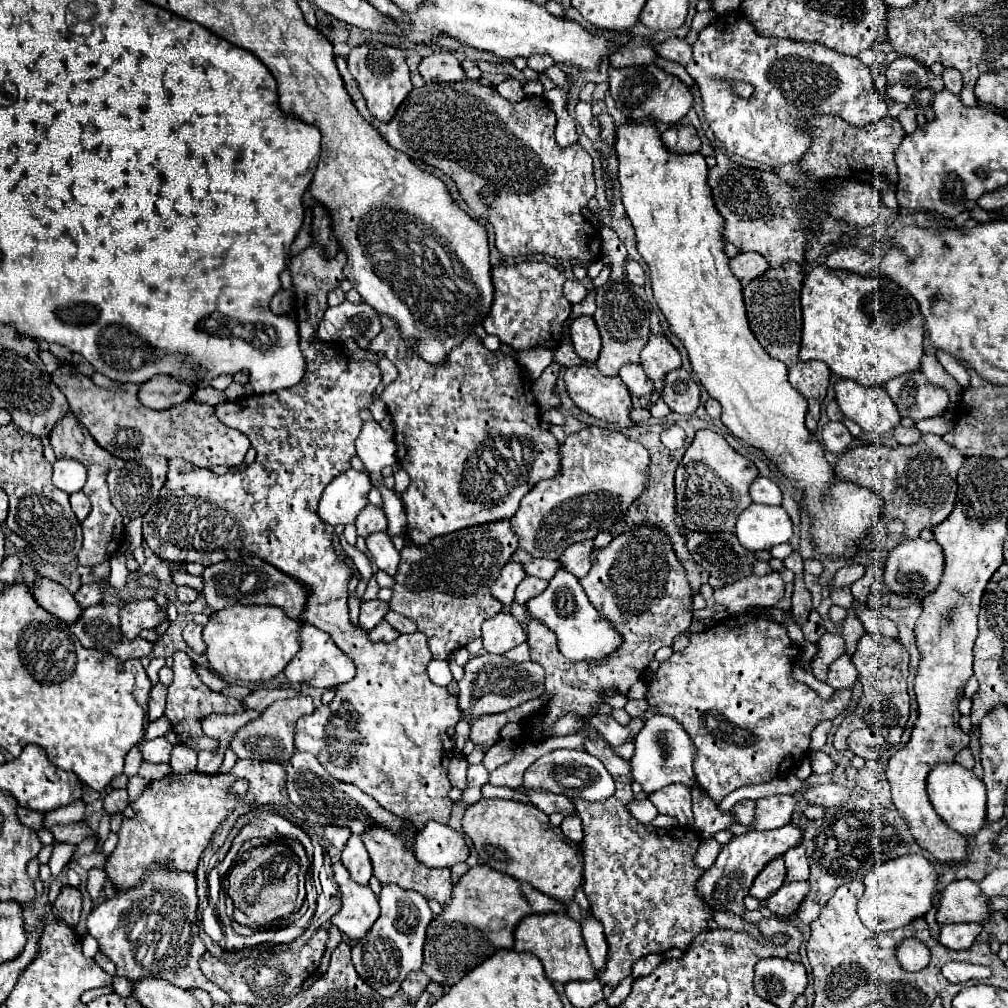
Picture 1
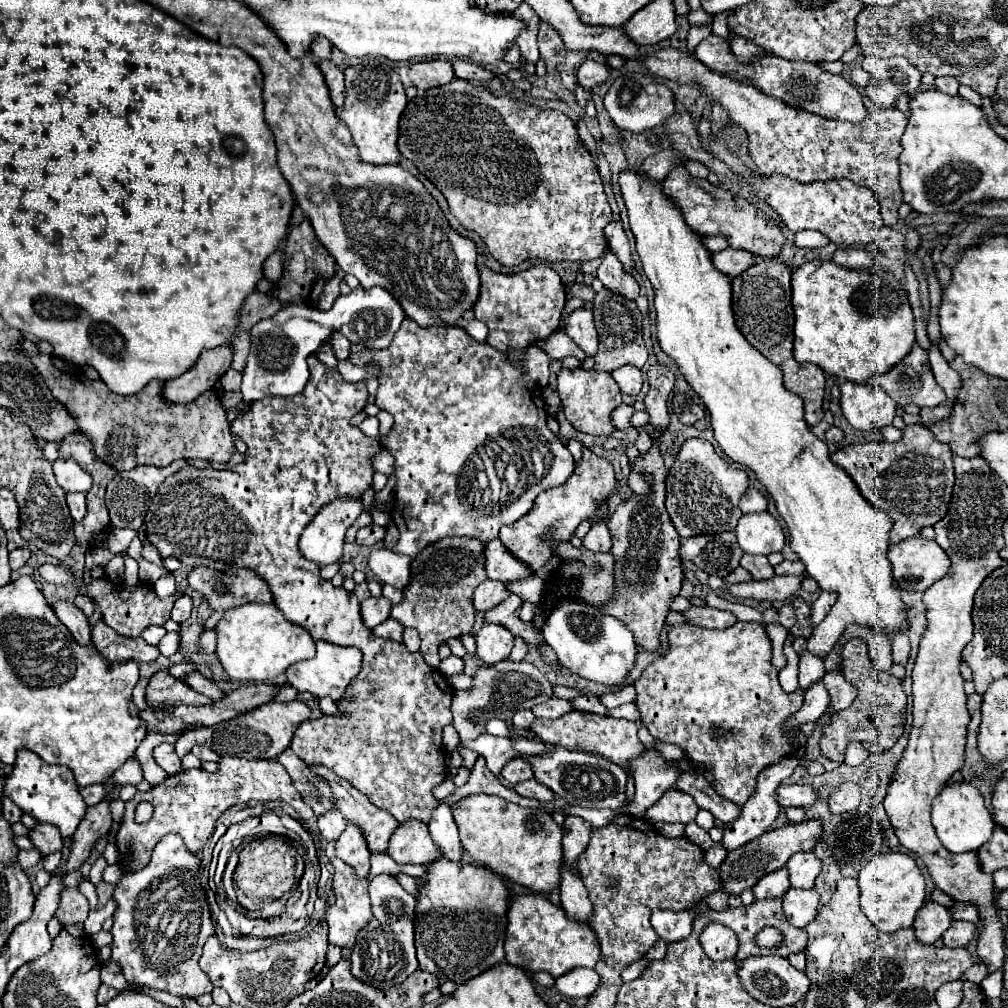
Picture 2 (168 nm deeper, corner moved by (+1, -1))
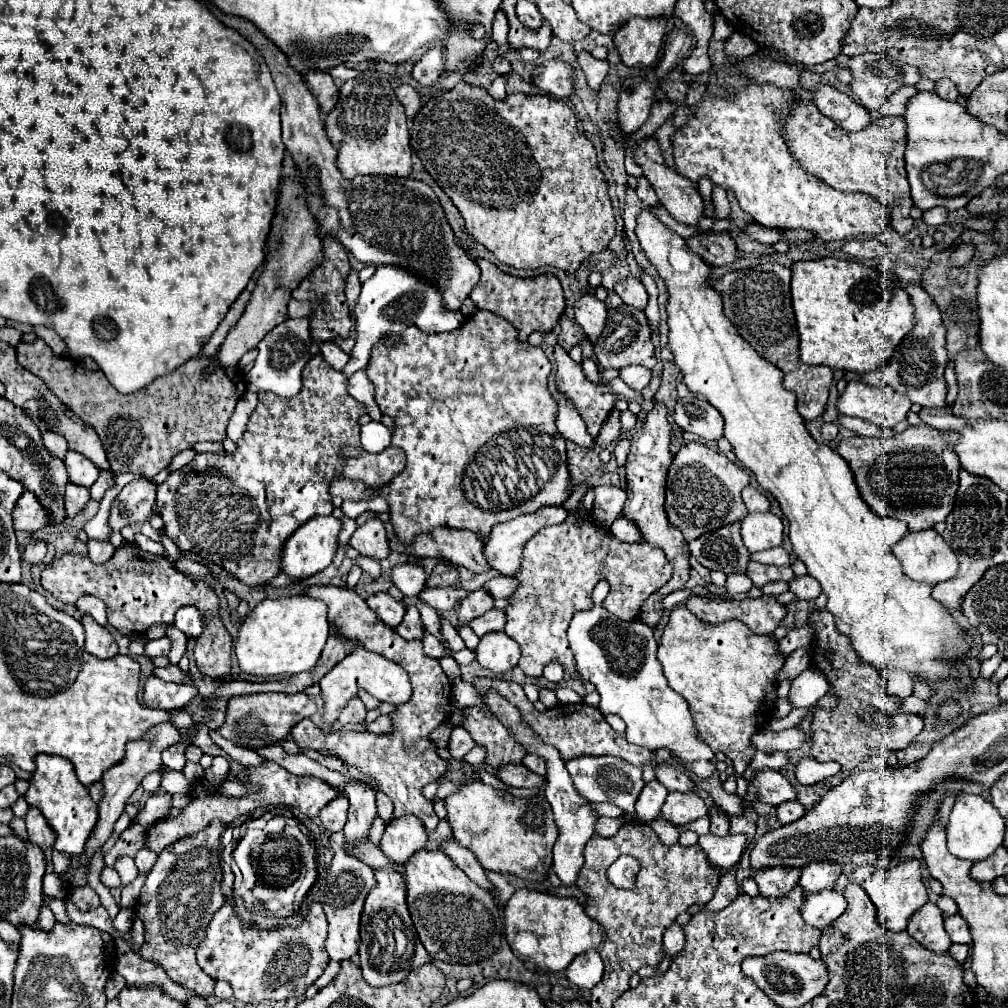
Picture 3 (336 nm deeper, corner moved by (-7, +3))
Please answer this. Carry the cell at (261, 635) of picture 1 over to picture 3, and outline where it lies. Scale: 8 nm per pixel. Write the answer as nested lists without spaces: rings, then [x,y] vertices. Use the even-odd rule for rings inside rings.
[[[292,596],[260,602],[242,622],[234,644],[238,666],[254,676],[292,676],[310,672],[326,644],[330,632],[328,608],[324,602],[308,596]]]

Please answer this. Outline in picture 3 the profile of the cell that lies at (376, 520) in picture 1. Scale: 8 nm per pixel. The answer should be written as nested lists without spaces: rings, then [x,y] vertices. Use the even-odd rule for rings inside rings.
[[[368,520],[364,526],[356,528],[350,538],[350,546],[356,548],[360,554],[370,556],[374,560],[384,560],[390,556],[390,546],[386,540],[386,532],[380,520]]]

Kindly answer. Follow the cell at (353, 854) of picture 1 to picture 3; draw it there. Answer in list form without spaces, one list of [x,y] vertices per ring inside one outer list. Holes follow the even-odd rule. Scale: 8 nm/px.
[[[348,780],[344,794],[350,802],[344,836],[350,842],[358,842],[368,836],[372,820],[376,818],[376,790],[368,782]]]

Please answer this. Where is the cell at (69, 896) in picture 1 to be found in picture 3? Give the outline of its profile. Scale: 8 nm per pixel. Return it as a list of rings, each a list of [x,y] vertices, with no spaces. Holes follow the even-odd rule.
[[[82,886],[82,888],[76,888],[70,892],[70,900],[76,904],[78,910],[86,912],[86,910],[94,910],[100,906],[100,898],[98,894],[90,888],[90,886]]]

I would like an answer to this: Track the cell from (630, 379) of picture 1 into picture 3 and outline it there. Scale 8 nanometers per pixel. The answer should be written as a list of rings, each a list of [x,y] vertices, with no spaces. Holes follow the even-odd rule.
[[[626,366],[620,370],[620,378],[636,392],[642,392],[652,378],[652,370],[644,368],[644,366]]]

